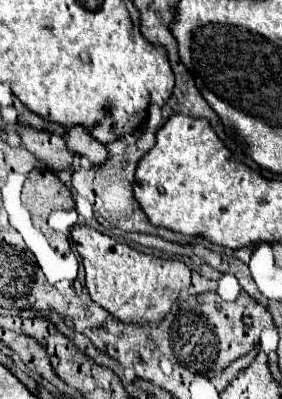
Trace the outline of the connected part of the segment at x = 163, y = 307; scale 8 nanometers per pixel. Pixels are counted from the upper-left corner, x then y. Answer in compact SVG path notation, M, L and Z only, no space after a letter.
M75 224L71 238L83 258L87 290L93 302L123 322L161 322L171 310L175 298L179 298L179 292L191 284L191 270L181 260L167 260L145 254L97 232L93 226Z

